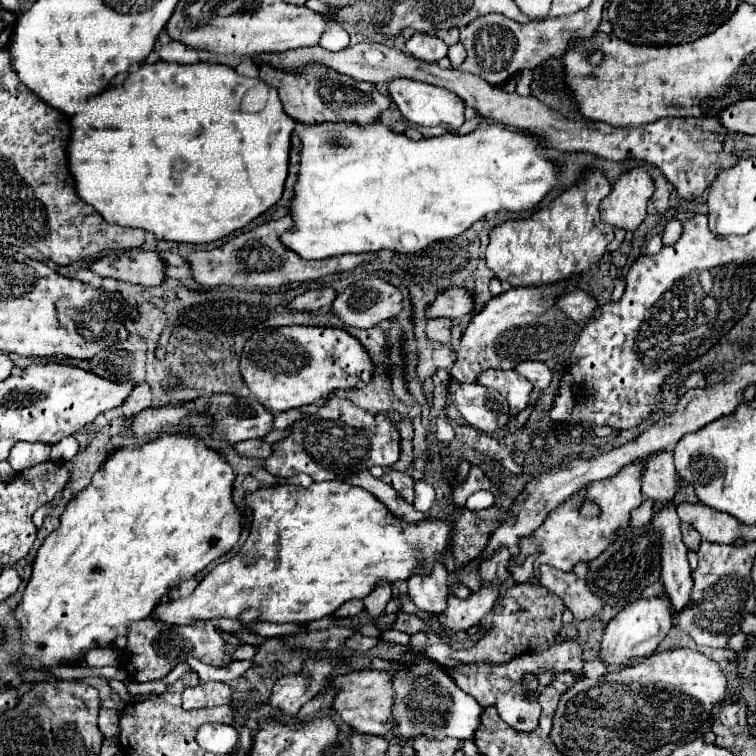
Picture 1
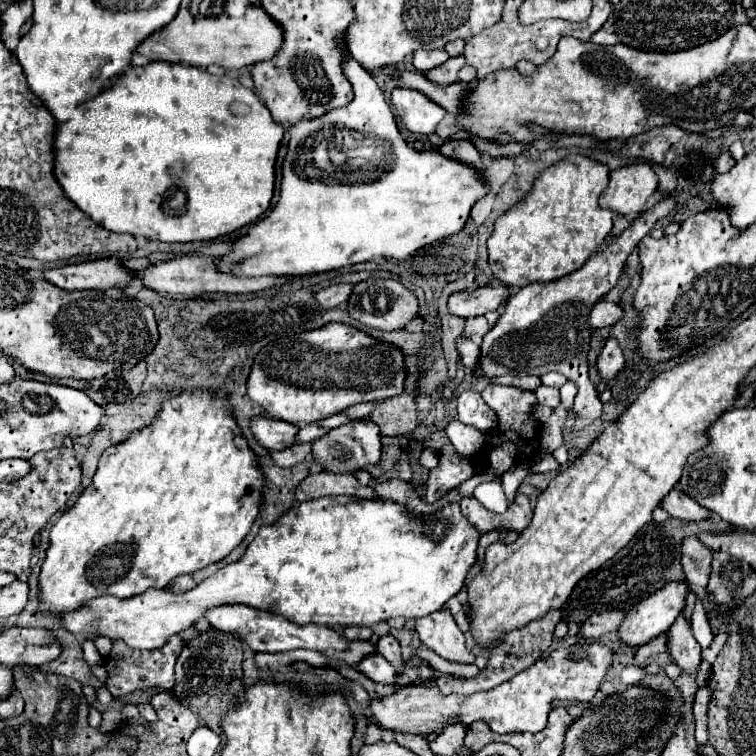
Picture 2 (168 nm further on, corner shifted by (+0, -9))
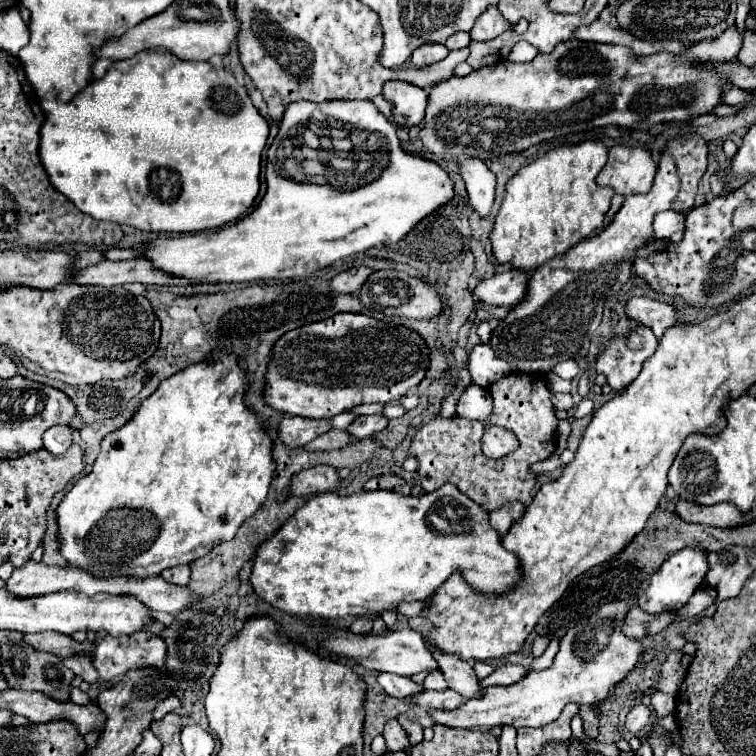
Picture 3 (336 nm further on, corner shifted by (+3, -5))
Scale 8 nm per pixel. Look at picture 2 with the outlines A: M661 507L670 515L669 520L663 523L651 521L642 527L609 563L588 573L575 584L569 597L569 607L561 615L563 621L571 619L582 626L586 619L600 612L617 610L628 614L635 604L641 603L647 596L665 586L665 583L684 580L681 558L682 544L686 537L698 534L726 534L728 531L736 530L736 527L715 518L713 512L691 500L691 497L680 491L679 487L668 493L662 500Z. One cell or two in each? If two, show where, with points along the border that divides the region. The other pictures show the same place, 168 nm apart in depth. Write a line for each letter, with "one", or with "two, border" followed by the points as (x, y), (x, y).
A: two, border (670, 518), (673, 517), (688, 522), (714, 518)

